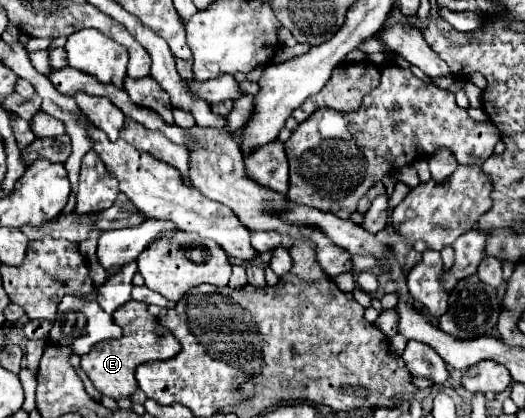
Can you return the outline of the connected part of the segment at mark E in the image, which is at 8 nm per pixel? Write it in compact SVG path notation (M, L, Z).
M130 299L122 307L114 311L114 321L120 323L124 329L124 335L120 339L108 339L96 343L88 355L82 357L82 371L88 375L92 385L102 393L112 399L120 397L130 397L136 391L136 379L134 371L140 363L144 361L154 361L154 359L172 359L174 355L180 353L180 343L178 339L164 327L160 325L150 313L148 305Z

